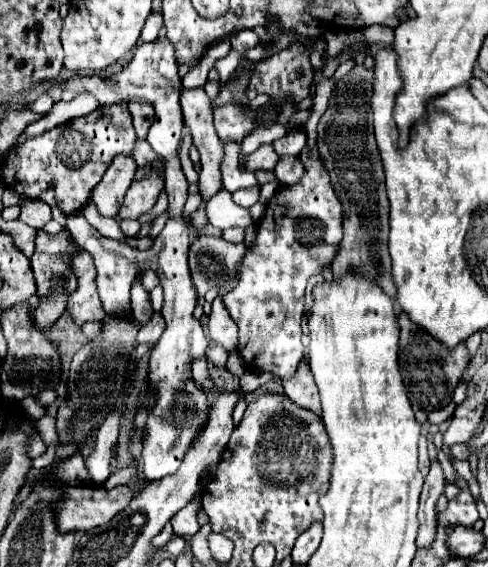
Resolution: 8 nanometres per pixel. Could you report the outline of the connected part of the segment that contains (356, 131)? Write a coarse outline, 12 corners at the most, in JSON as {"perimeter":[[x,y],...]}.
{"perimeter":[[374,68],[336,80],[320,156],[344,208],[332,262],[396,294]]}

